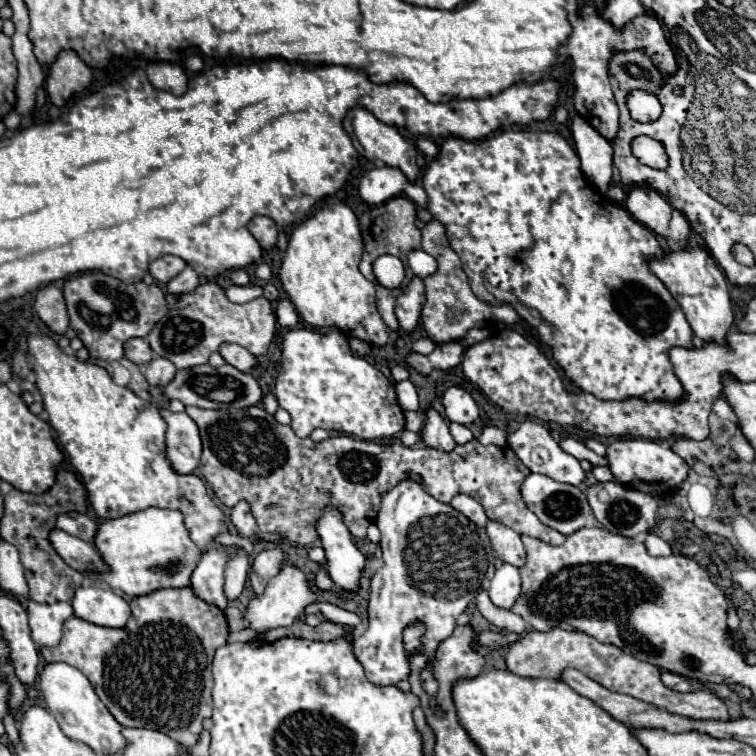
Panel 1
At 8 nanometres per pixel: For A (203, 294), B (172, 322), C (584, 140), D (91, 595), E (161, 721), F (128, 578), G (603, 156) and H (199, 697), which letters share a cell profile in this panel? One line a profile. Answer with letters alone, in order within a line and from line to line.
A B
C G
D
E H
F

